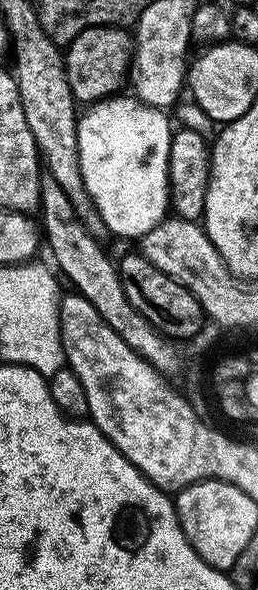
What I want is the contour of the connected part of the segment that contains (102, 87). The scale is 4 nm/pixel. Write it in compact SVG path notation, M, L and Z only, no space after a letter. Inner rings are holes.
M89 27L80 33L64 51L66 77L75 100L89 105L113 96L122 82L126 83L132 71L135 40L129 30L121 27Z

